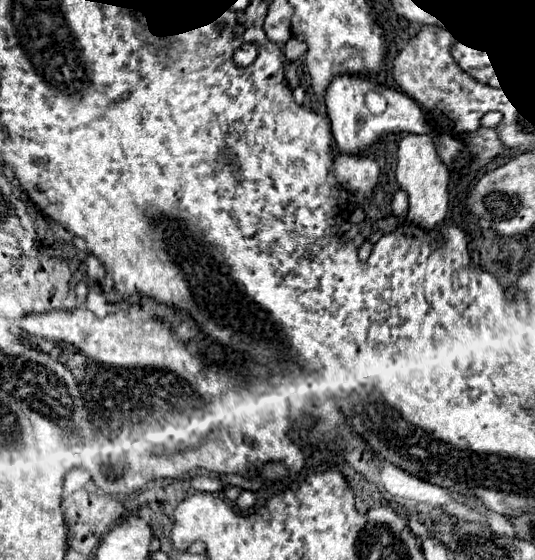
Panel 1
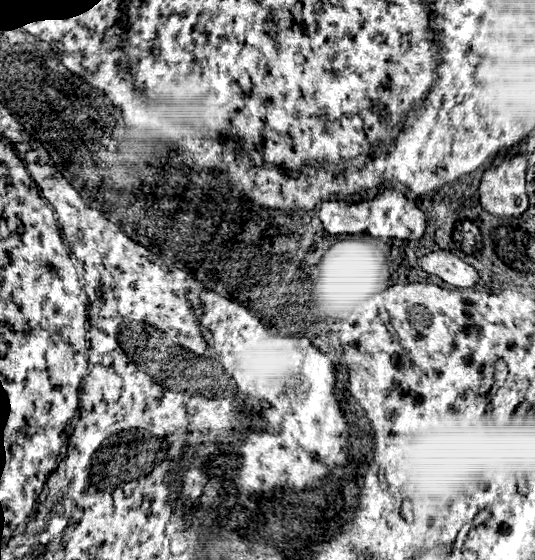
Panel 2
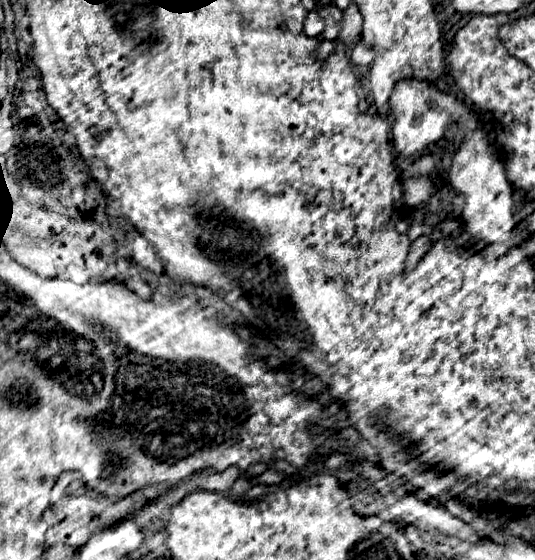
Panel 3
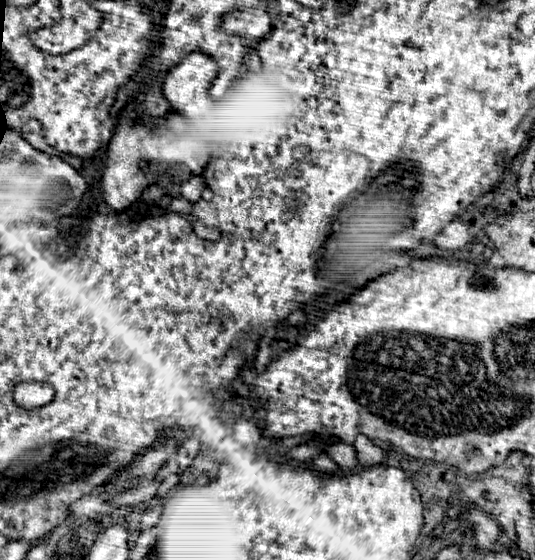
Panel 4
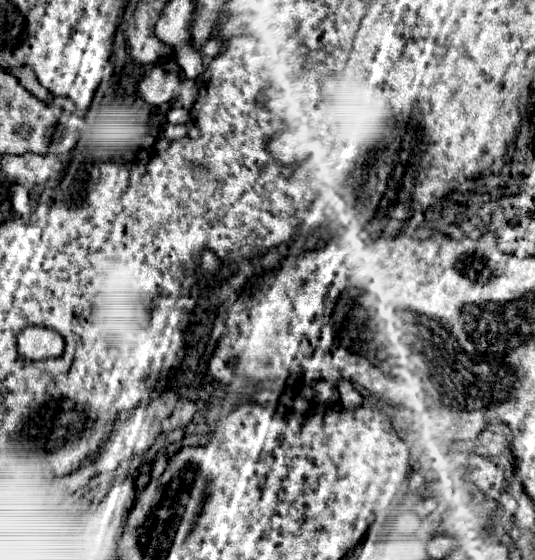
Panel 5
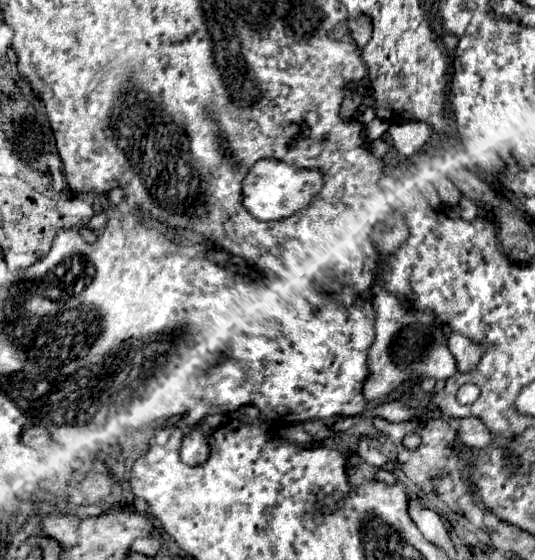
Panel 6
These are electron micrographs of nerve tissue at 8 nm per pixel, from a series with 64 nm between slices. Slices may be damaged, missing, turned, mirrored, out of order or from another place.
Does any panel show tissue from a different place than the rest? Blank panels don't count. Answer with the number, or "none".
2

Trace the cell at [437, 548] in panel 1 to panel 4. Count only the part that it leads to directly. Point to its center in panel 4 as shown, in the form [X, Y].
[149, 520]

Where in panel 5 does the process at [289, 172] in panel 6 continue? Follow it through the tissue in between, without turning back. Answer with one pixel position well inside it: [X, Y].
[290, 146]

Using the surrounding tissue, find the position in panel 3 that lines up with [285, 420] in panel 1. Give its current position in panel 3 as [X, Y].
[294, 431]

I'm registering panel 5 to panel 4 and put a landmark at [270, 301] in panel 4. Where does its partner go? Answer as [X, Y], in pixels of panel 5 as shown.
[261, 239]

